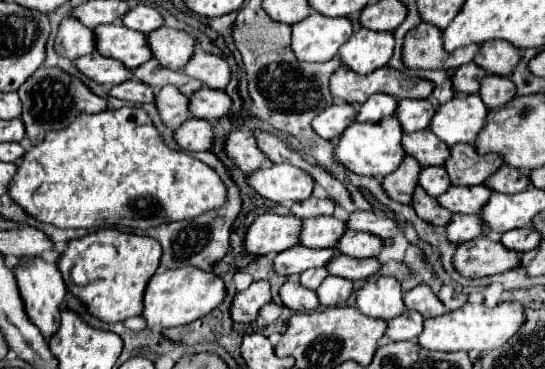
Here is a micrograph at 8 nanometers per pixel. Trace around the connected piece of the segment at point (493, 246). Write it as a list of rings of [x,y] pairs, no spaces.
[[[477,237],[455,249],[453,267],[463,277],[487,277],[519,267],[519,255],[505,249],[499,241]]]

